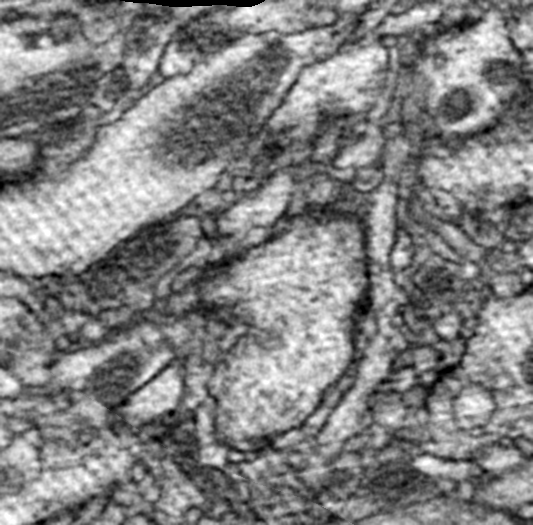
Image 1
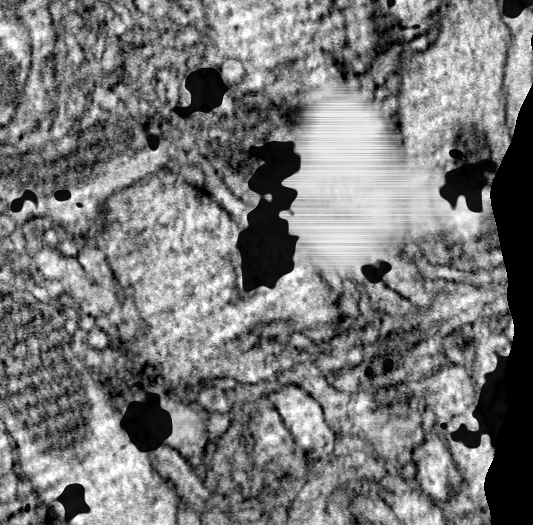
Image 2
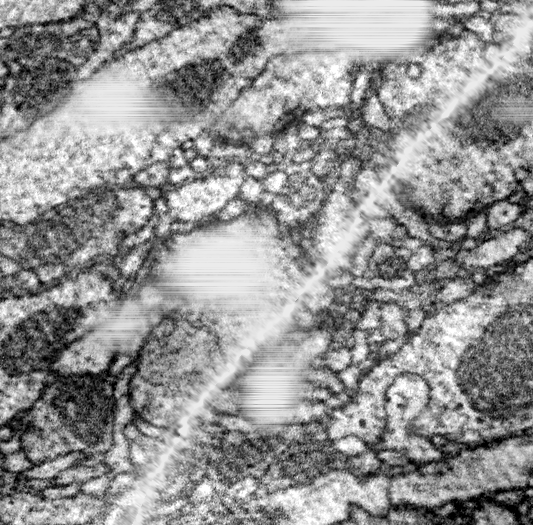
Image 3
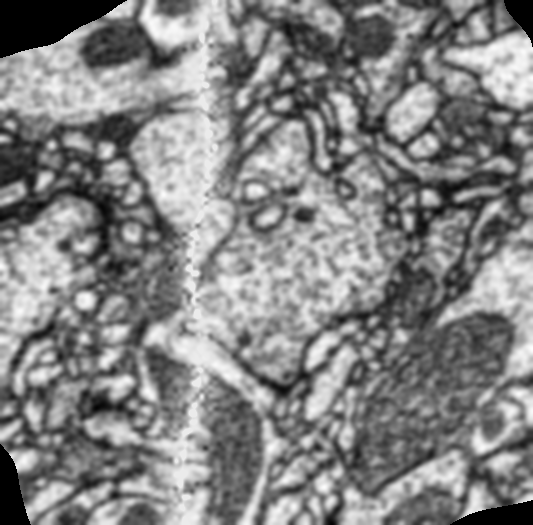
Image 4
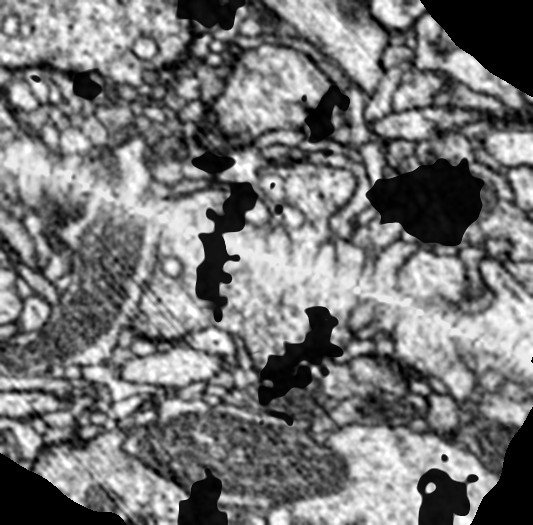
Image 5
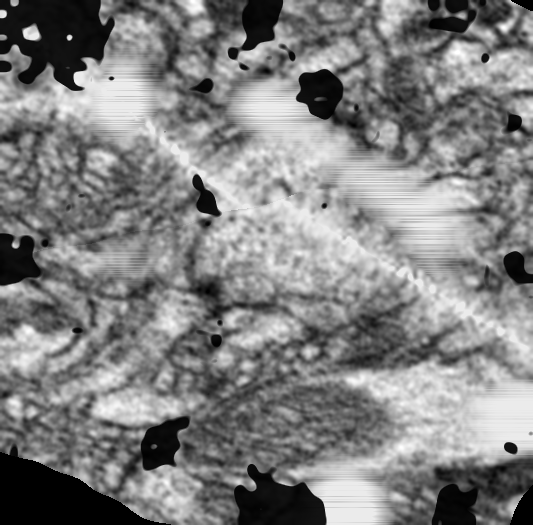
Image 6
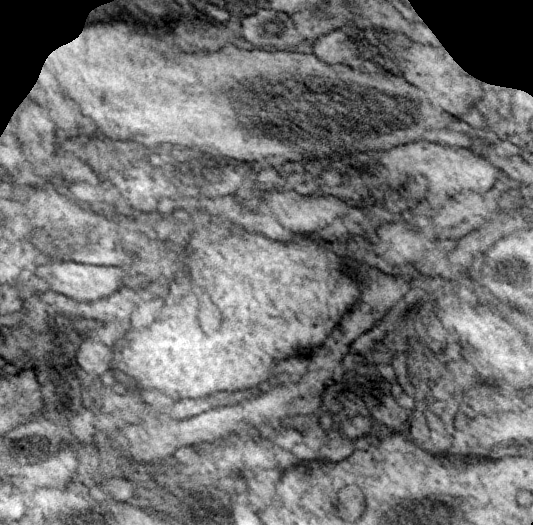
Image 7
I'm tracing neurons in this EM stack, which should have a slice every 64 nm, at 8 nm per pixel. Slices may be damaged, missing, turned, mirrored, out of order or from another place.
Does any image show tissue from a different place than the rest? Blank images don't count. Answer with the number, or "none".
none

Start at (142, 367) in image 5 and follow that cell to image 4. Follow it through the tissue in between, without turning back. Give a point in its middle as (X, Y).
(327, 381)

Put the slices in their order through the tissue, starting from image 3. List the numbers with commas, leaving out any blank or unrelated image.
3, 1, 7, 6, 2, 4, 5

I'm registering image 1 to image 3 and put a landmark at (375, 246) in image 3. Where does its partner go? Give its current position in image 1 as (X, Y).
(419, 263)

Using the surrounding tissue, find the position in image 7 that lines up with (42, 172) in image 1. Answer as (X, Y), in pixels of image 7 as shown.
(157, 39)

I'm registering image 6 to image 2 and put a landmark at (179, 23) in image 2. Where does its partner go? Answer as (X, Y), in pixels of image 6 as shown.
(34, 141)

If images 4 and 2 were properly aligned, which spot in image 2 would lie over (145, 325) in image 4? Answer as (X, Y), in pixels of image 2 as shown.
(192, 122)

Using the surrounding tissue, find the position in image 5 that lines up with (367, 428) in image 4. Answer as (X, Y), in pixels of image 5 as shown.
(166, 420)

